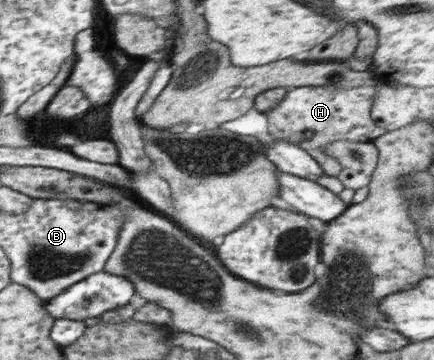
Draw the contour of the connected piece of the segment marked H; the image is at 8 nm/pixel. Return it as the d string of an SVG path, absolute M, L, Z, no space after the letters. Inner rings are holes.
M376 85L352 88L306 86L289 89L289 93L278 102L278 106L274 106L274 109L265 113L269 137L282 138L290 143L298 144L314 161L318 162L326 175L337 177L342 171L341 163L326 152L326 147L340 139L366 143L381 137L384 131L378 129L378 123L370 119L370 107L373 107L377 95Z

